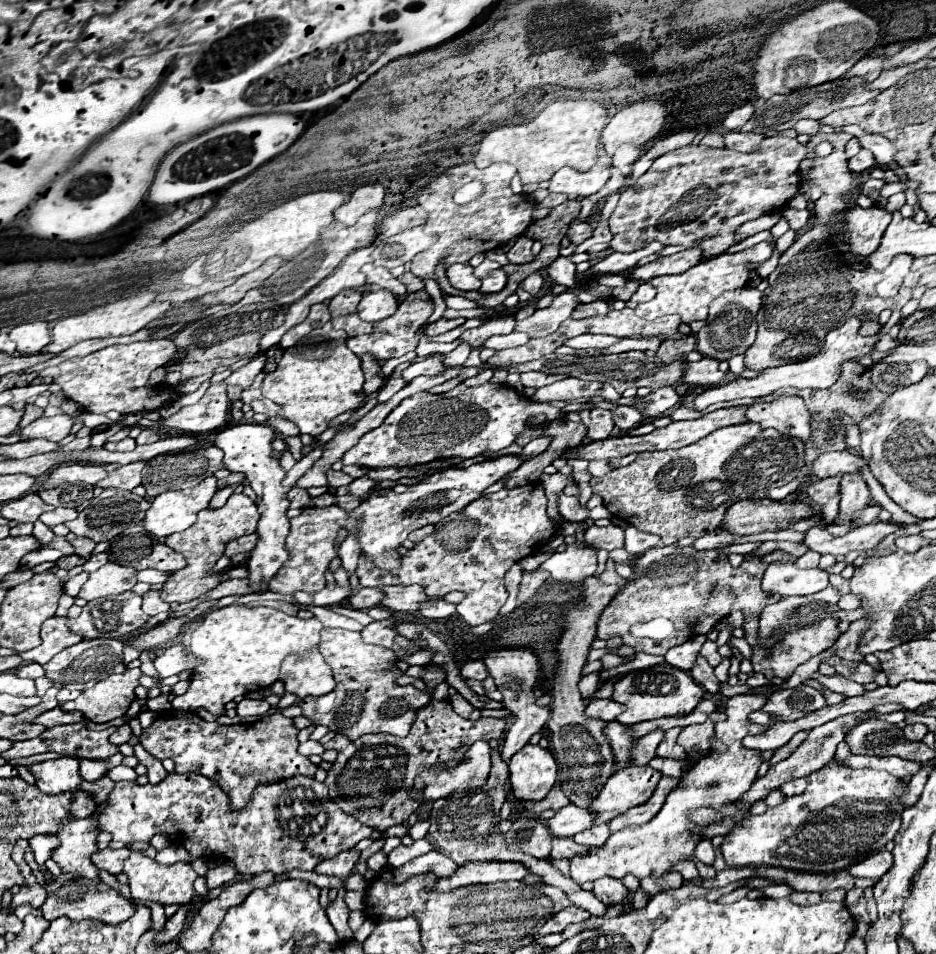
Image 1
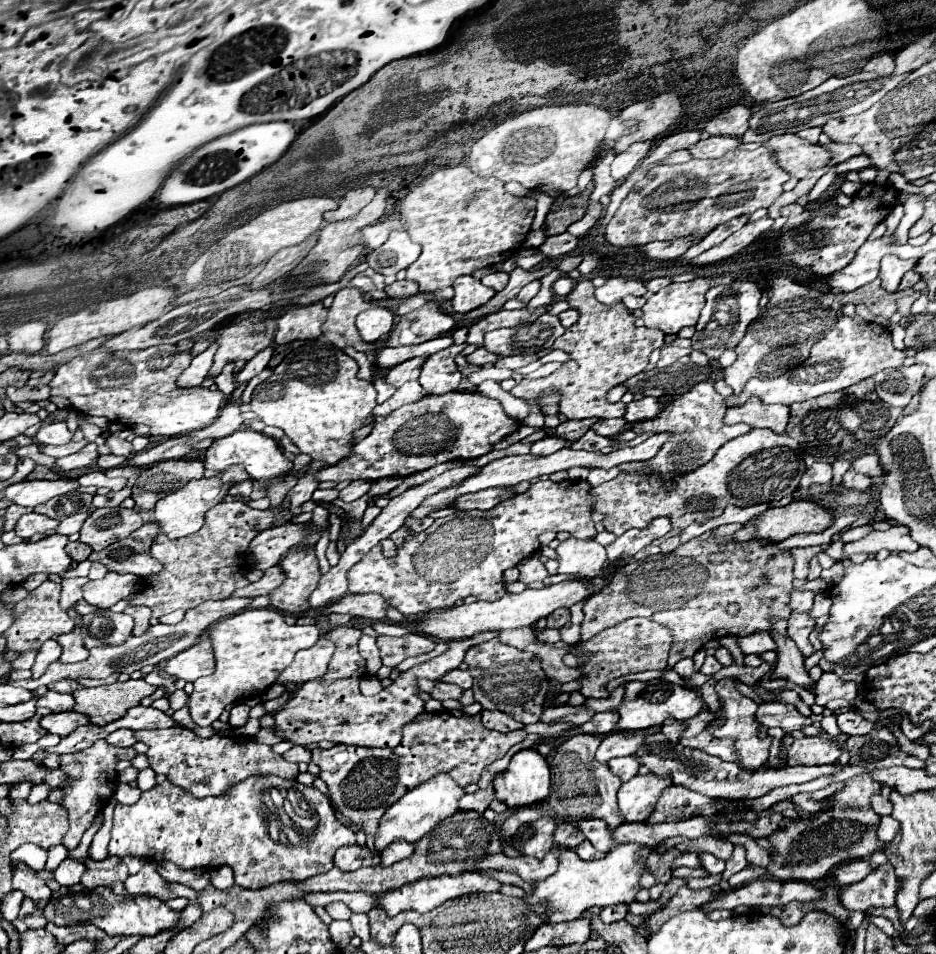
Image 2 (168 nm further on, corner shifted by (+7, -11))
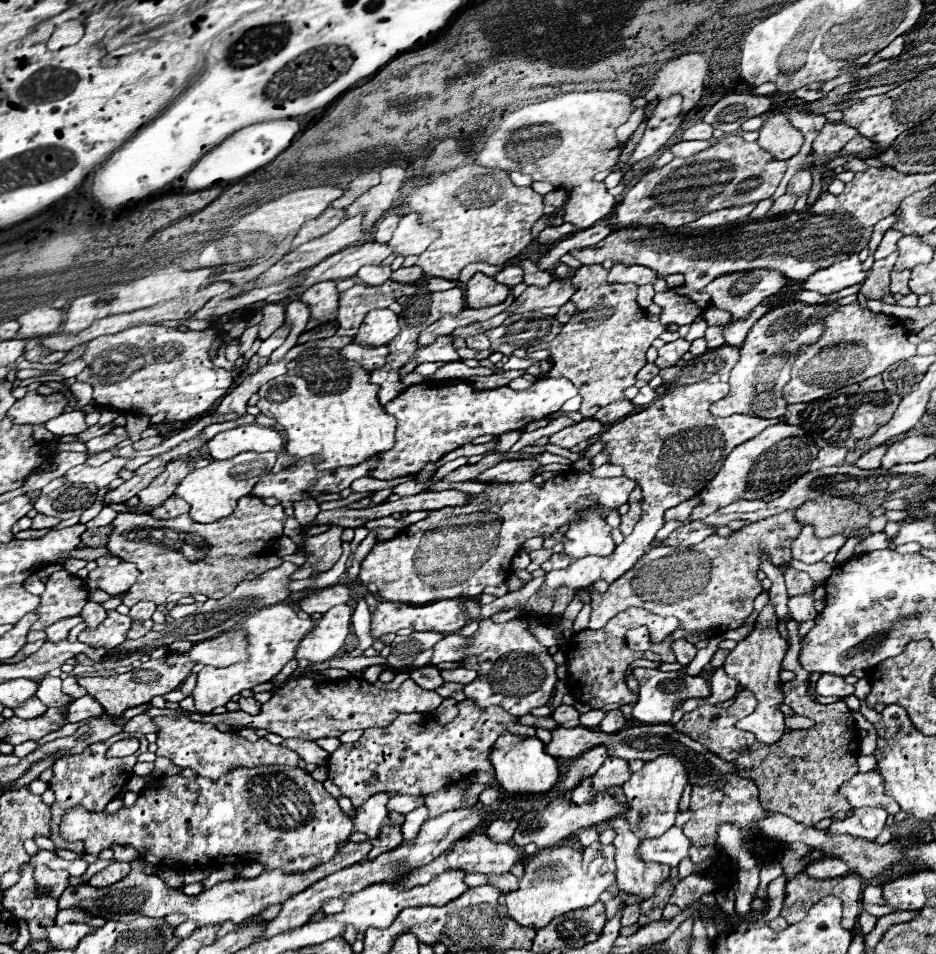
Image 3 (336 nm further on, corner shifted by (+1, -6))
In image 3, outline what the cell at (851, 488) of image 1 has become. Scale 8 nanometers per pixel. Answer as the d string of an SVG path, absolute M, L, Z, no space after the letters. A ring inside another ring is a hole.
M885 443L885 445L881 445L881 447L875 447L873 451L867 451L865 455L861 455L861 459L857 459L857 467L861 467L861 469L877 469L879 465L881 465L881 457L883 457L883 453L887 451L887 447L889 447L891 443Z

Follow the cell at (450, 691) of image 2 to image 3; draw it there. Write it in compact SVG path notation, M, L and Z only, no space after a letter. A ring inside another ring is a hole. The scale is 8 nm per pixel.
M425 665L425 667L419 667L419 669L411 671L411 679L423 689L437 689L437 687L441 687L445 681L439 675L441 675L441 671L437 667L433 667L433 665Z

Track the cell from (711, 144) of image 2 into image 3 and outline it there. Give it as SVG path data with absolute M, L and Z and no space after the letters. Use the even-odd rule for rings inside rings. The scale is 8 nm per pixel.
M713 139L711 141L679 141L671 147L671 151L675 153L675 157L689 157L699 151L705 151L709 145L713 145Z

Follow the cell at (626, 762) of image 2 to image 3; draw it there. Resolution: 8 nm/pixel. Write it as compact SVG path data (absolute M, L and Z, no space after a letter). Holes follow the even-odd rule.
M609 757L593 775L593 791L605 791L611 785L623 785L631 777L629 761Z

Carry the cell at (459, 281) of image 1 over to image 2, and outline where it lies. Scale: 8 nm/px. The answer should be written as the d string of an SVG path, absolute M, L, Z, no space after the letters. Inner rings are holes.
M459 276L455 280L453 288L455 288L455 296L451 300L451 306L459 314L467 314L467 312L479 308L481 304L489 302L495 296L495 290L493 288L483 286L473 276Z

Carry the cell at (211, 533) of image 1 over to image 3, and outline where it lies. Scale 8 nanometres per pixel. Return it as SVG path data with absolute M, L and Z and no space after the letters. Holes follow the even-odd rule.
M249 495L237 501L229 517L209 525L193 523L189 515L157 521L149 513L119 513L111 523L113 531L107 537L107 549L125 561L133 561L141 571L141 579L123 595L123 603L127 607L139 601L163 605L195 593L221 599L241 581L255 579L269 571L271 557L273 567L281 565L273 547L283 535L283 523L285 513L281 505L271 507Z

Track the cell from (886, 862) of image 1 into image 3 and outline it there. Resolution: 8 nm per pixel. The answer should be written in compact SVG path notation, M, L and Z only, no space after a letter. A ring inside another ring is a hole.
M827 857L827 859L819 859L811 865L807 865L805 873L809 877L815 877L815 879L833 879L833 877L843 877L851 871L849 871L849 865L843 859Z

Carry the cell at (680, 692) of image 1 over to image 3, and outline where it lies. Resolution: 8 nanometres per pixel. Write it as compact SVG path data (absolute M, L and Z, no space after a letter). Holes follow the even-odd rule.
M633 669L633 675L639 681L639 701L633 705L633 719L639 723L669 723L673 711L687 699L705 699L709 697L709 685L703 677L689 677L681 671L657 671L657 669Z

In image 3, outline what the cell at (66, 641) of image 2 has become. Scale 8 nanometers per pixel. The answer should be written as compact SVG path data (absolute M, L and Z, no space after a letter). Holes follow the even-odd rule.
M87 601L87 605L85 605L83 611L81 611L81 617L83 617L85 627L87 627L87 629L95 629L95 627L101 623L101 619L105 619L105 613L107 613L107 611L105 611L99 603Z

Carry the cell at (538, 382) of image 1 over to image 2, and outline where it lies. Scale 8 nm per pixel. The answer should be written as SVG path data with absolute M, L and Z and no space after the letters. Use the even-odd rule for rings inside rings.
M583 278L581 282L577 282L577 286L569 292L569 296L565 298L567 304L571 308L575 308L579 312L579 320L565 330L563 336L559 336L555 342L553 342L553 348L561 348L563 352L567 352L571 358L557 370L553 372L551 376L526 380L525 378L512 388L510 393L517 398L535 398L541 390L545 388L557 388L561 390L561 414L565 414L567 418L591 418L591 416L599 416L599 418L617 418L617 416L623 416L625 414L625 404L623 402L607 402L607 392L621 384L623 380L635 376L639 372L644 371L649 365L649 356L655 348L661 348L663 346L663 338L665 334L659 332L659 330L651 330L651 328L645 328L645 326L635 326L633 322L633 314L631 310L625 308L623 302L617 302L613 306L607 306L607 304L601 304L597 298L595 298L595 286L591 280Z

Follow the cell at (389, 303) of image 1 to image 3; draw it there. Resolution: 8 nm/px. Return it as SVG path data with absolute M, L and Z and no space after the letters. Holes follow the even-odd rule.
M373 309L365 315L357 341L361 345L385 345L399 333L399 319L391 309Z

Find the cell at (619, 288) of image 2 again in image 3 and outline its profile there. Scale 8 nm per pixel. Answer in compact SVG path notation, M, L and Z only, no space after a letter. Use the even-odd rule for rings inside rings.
M623 263L613 265L613 269L609 271L609 283L633 283L637 286L651 283L655 287L655 291L667 289L665 279L657 277L651 269L641 265L623 265Z

